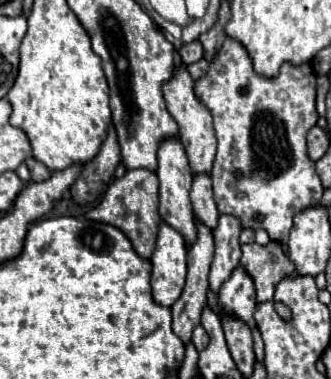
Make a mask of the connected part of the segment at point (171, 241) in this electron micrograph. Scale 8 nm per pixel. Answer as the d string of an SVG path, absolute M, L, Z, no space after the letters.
M161 223L155 243L155 259L151 257L151 287L159 305L171 307L185 285L187 275L187 243L179 231Z

